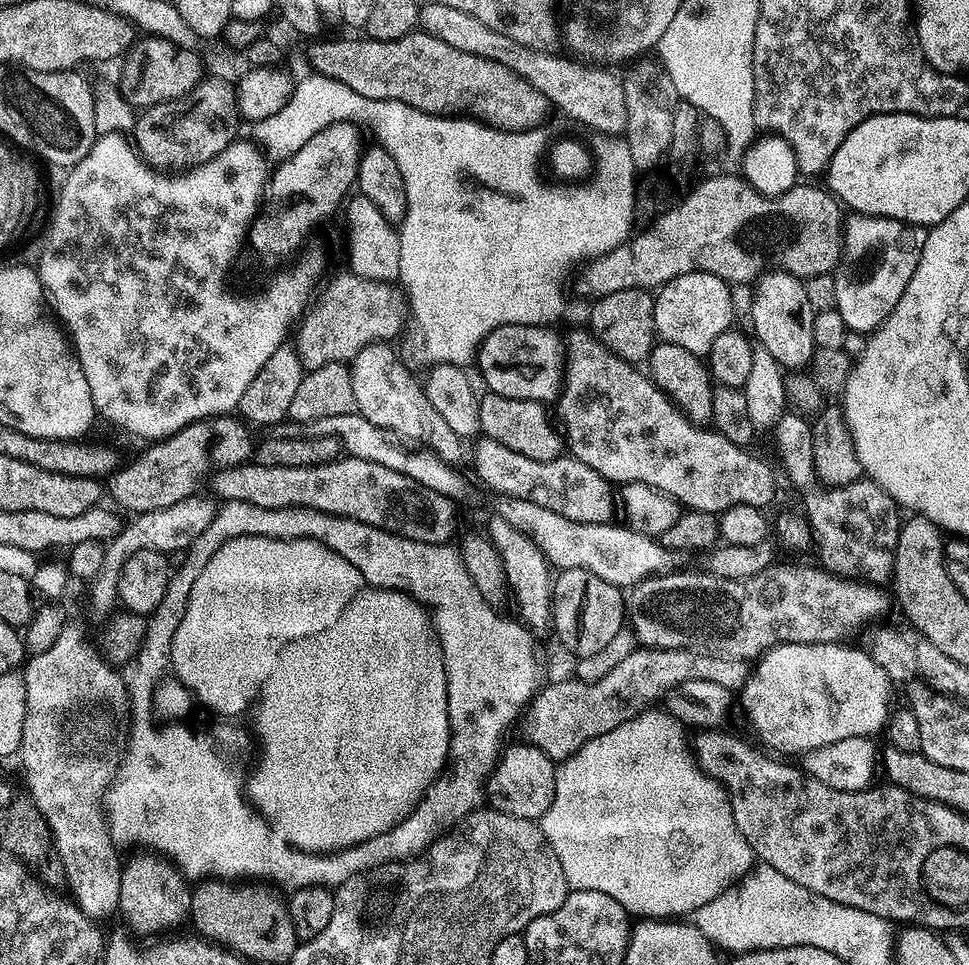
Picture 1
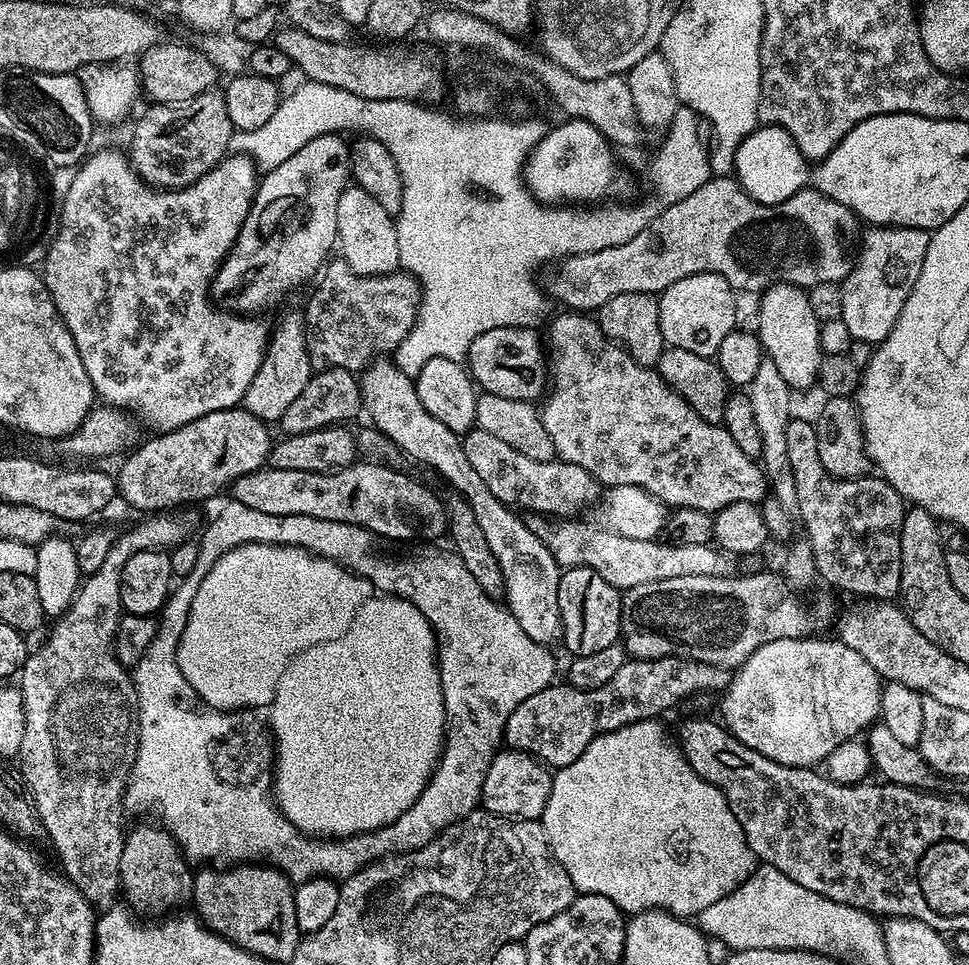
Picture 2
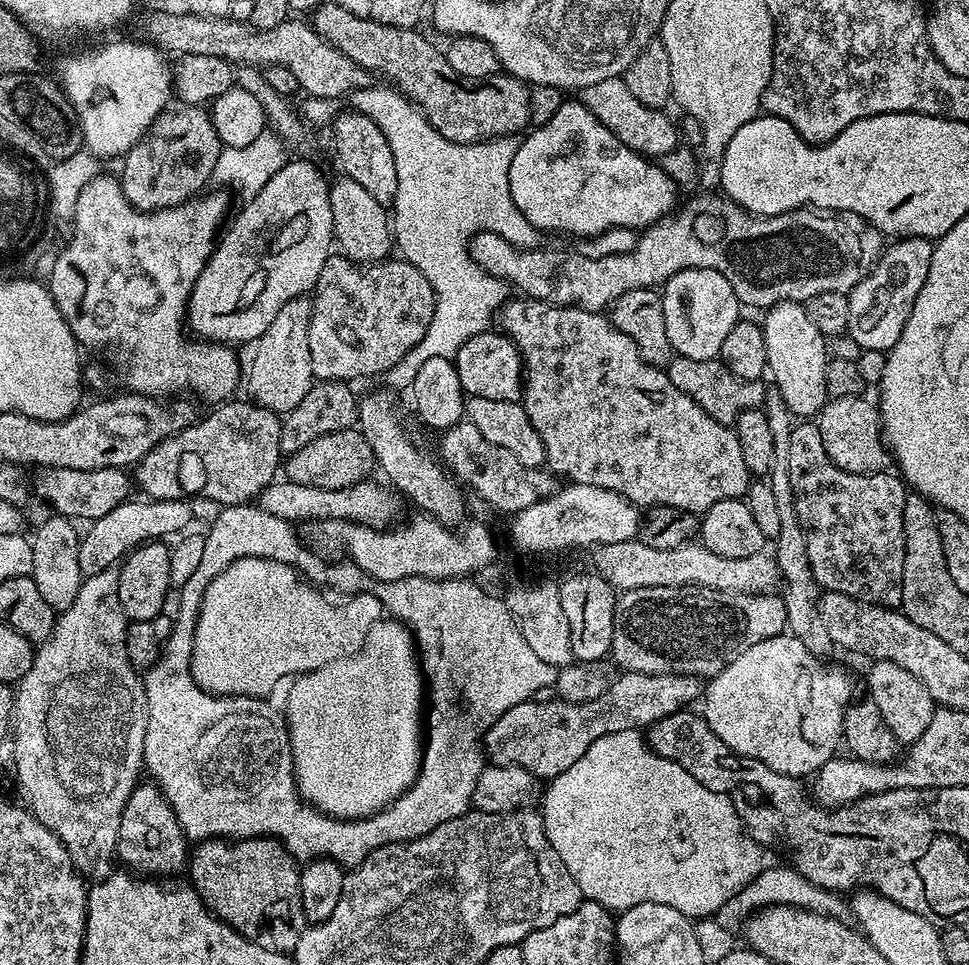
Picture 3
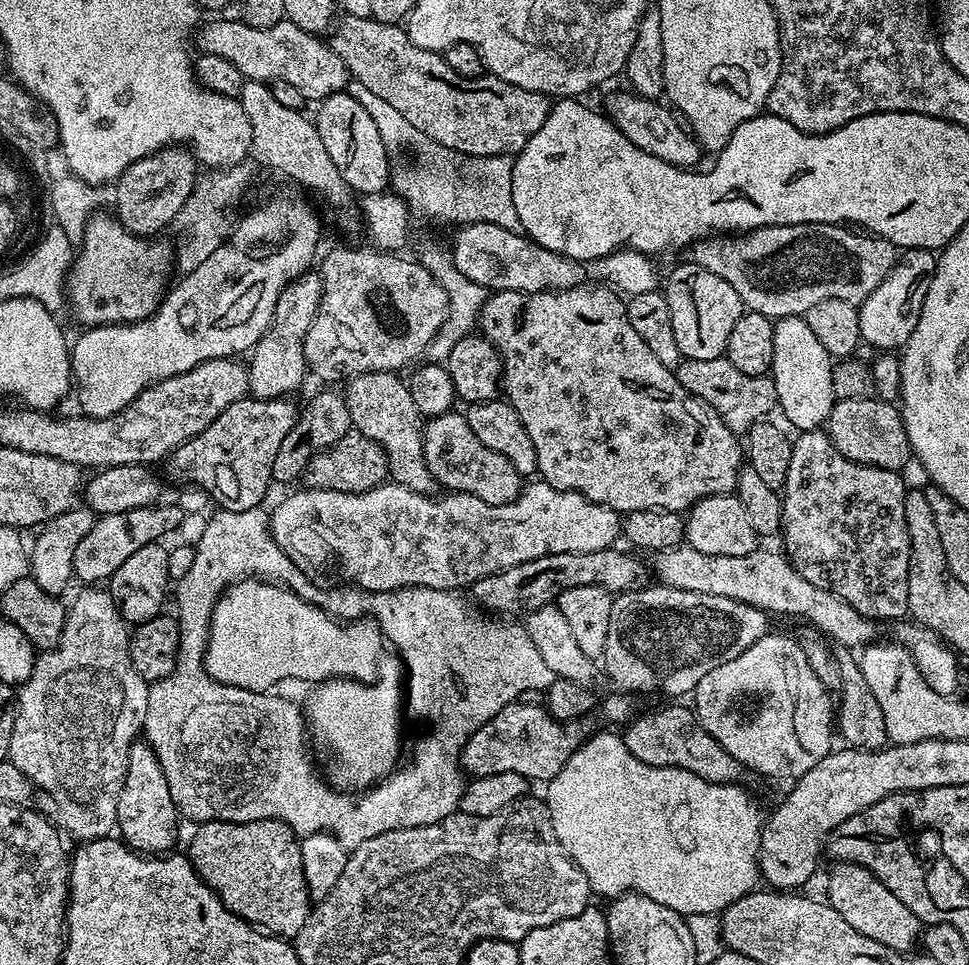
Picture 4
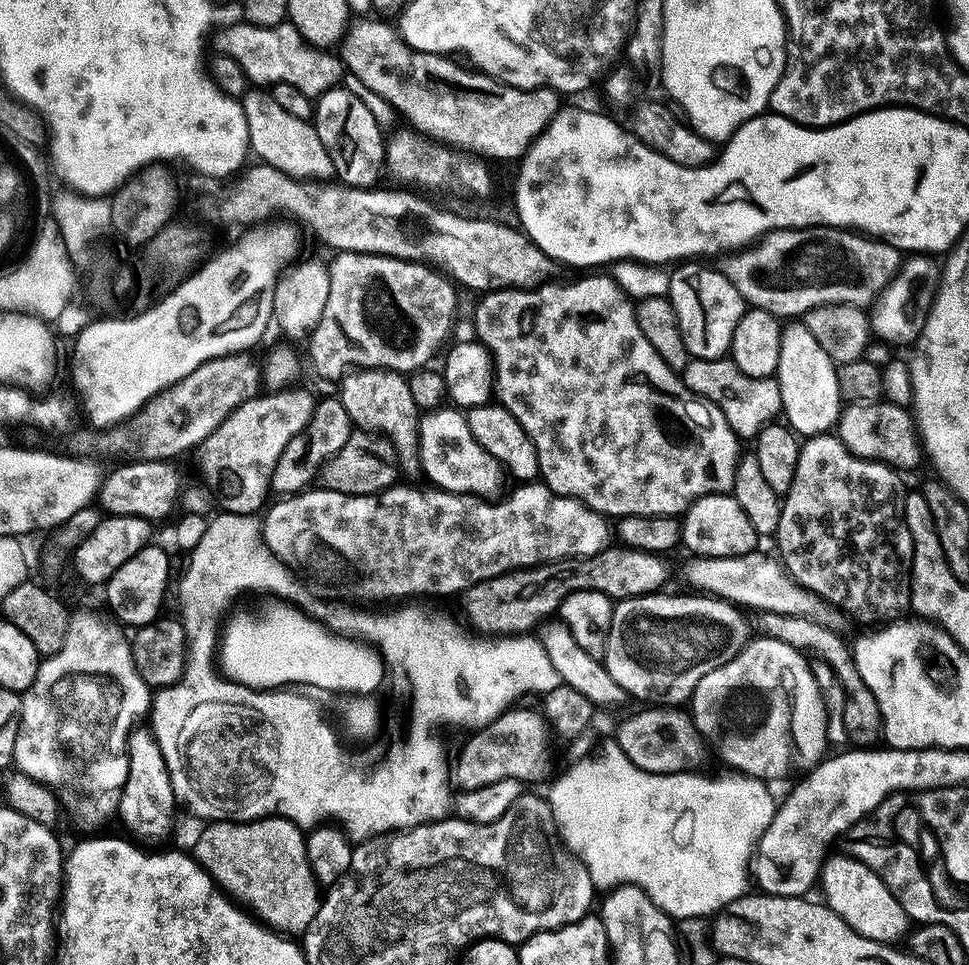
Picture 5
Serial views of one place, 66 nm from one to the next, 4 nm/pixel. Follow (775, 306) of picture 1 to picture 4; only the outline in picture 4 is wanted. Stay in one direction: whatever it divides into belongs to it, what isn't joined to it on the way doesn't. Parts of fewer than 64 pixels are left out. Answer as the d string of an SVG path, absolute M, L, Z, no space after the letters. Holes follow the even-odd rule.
M781 316L774 324L774 358L771 378L776 387L779 411L800 432L819 429L827 421L834 403L832 395L833 357L814 338L814 330L806 326L803 316Z

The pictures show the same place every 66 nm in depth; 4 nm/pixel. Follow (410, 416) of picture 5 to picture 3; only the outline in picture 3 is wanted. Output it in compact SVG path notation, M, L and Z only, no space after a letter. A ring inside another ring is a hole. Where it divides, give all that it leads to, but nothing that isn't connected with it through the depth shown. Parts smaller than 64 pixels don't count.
M372 392L369 396L359 397L358 431L366 438L366 442L370 442L370 450L376 455L379 471L384 471L383 479L405 501L413 500L421 513L433 516L445 526L459 525L465 519L466 496L460 493L461 485L441 467L433 453L432 457L412 441L390 393Z

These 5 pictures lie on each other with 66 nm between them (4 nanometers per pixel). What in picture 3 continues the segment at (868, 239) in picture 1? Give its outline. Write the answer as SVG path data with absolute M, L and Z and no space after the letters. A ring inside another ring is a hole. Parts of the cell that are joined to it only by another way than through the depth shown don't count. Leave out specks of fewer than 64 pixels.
M909 236L897 239L872 265L872 271L858 286L854 286L851 292L847 293L850 302L850 322L848 323L847 335L852 336L863 351L880 351L887 353L889 348L893 348L906 326L907 318L904 316L906 310L911 310L910 300L918 298L918 290L926 282L926 274L930 274L930 258L934 247L933 241L924 240L921 236Z

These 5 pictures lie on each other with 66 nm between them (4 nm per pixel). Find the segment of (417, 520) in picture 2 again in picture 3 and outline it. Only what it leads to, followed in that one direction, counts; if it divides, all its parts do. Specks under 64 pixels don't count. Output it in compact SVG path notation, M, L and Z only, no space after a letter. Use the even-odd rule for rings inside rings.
M284 478L264 487L258 497L258 507L274 518L293 522L311 522L314 520L349 520L352 524L365 524L368 528L381 530L395 525L401 519L399 495L387 483L375 484L375 479L357 480L344 488L319 488L295 484Z

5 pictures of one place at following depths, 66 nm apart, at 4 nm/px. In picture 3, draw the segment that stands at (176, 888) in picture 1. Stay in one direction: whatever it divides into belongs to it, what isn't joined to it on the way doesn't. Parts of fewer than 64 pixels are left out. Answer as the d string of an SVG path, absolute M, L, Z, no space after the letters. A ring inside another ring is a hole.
M152 782L144 783L137 783L122 810L116 843L119 863L121 860L121 865L144 878L160 878L163 872L183 873L190 859L190 841L159 787Z

